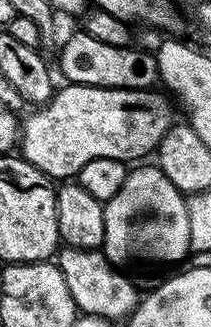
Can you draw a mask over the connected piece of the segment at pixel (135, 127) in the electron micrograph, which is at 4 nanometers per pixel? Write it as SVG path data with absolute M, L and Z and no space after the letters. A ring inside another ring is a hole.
M69 83L65 88L54 90L52 99L40 104L36 109L30 110L30 113L19 127L19 154L21 158L26 159L35 169L39 169L43 174L49 176L54 181L69 181L87 165L87 161L99 161L99 157L111 157L112 159L123 159L126 161L141 161L144 155L152 156L156 152L157 146L161 143L161 138L169 132L170 127L174 126L173 107L157 92L157 89L130 89L127 87L88 87L86 83Z

